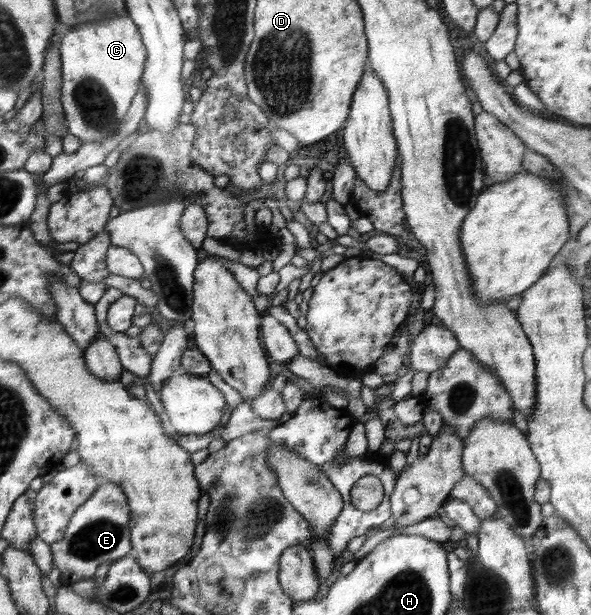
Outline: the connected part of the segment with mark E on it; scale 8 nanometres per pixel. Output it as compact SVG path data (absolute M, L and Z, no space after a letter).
M104 483L73 514L64 537L50 545L53 566L61 572L62 587L71 587L78 580L91 578L103 562L114 562L131 549L129 499L123 487Z

